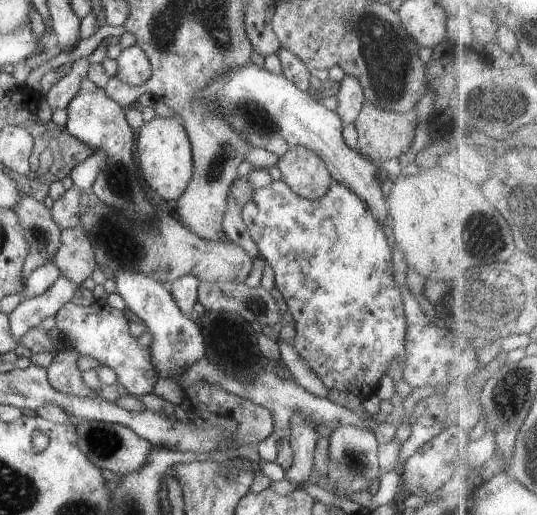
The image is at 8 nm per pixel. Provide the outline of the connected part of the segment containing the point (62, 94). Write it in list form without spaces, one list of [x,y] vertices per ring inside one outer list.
[[[87,57],[73,62],[72,70],[64,74],[45,94],[48,106],[53,110],[66,109],[71,98],[79,91],[81,80],[87,77],[90,64]]]

